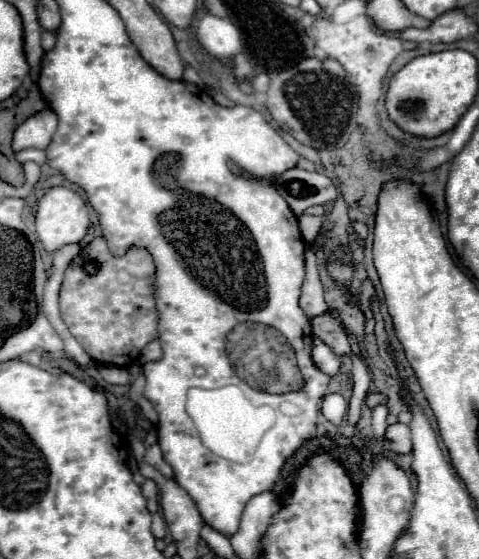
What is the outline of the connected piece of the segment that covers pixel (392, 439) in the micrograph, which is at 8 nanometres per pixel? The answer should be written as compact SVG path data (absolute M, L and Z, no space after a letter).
M405 424L387 426L387 430L383 434L383 450L397 452L397 454L409 454L411 452L409 426L405 426Z

